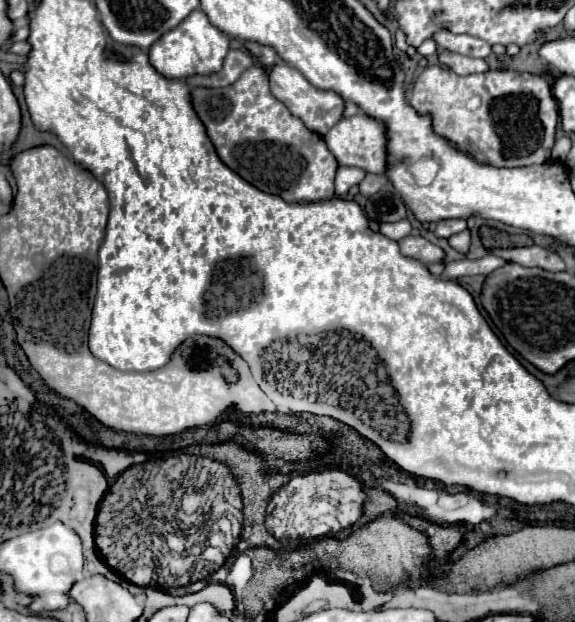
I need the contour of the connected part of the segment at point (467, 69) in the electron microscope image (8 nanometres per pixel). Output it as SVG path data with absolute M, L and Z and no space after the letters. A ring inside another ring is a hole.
M452 53L442 55L442 63L454 69L458 75L470 75L470 73L484 73L490 69L490 65L484 59L470 59L470 57L460 57Z

